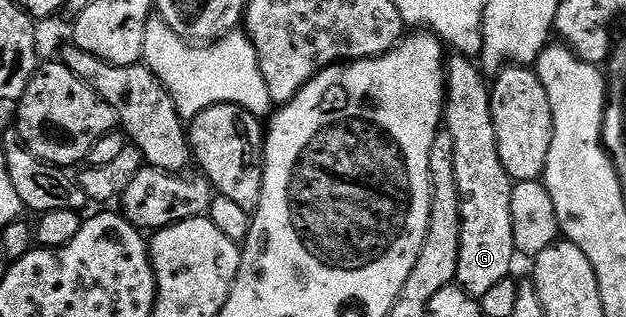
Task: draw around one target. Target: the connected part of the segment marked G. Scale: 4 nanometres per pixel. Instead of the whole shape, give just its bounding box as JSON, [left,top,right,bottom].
[444,53,516,297]

